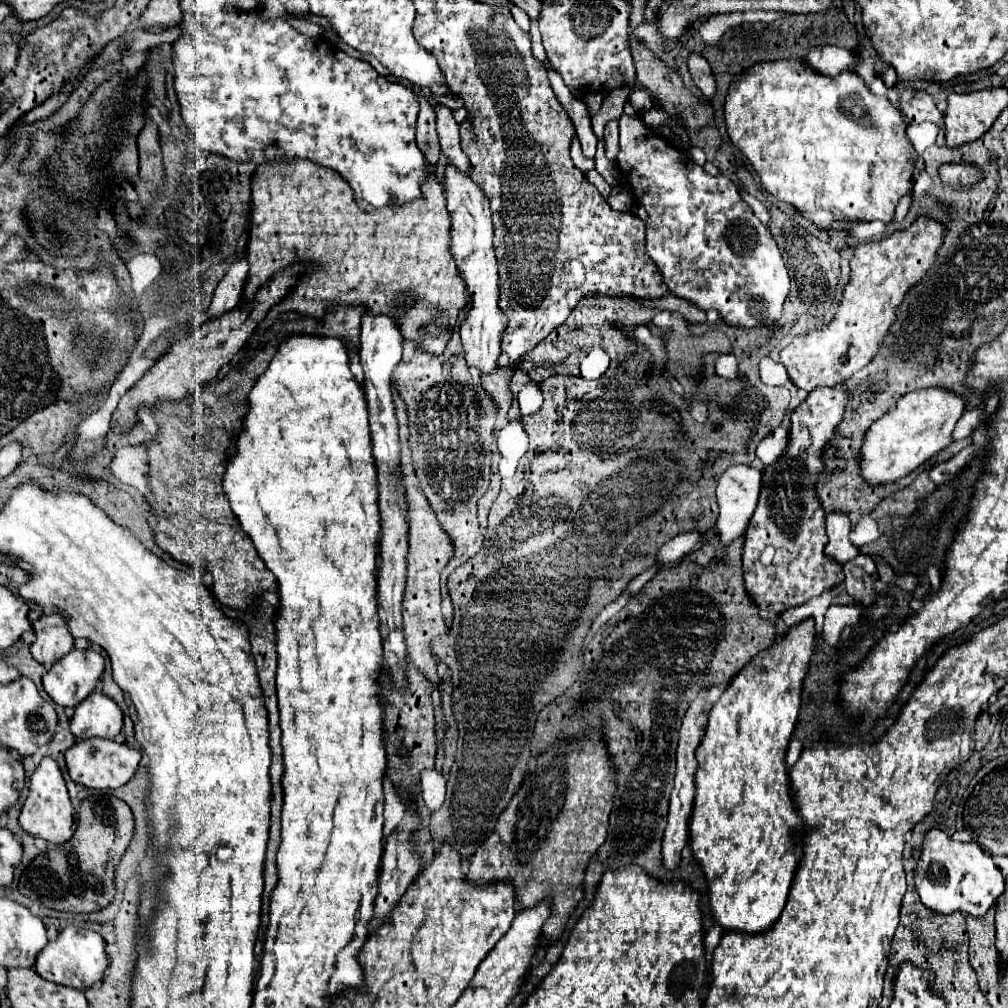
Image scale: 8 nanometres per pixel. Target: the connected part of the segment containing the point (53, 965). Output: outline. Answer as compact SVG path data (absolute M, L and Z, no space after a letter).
M67 925L63 931L59 931L57 939L47 943L47 947L37 955L35 963L35 971L43 979L81 991L89 989L95 981L101 981L105 969L107 969L107 953L103 937L89 929L77 929L75 925Z

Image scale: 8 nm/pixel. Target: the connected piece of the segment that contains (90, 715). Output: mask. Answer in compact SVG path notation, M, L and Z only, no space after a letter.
M93 691L87 699L83 699L77 707L75 707L75 715L71 717L71 733L77 739L89 739L89 737L105 737L105 739L113 739L123 727L123 711L121 707L107 697L103 691Z

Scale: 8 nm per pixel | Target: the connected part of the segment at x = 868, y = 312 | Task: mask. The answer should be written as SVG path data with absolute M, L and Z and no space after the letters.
M917 217L907 229L893 231L881 241L859 243L851 257L851 275L841 295L841 305L831 321L805 335L795 335L779 357L795 385L837 385L863 369L877 353L905 295L933 267L947 229L939 219Z

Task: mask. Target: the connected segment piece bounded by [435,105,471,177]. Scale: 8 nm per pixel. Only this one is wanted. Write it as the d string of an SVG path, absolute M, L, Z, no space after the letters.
M443 105L435 107L437 113L437 135L439 135L439 143L441 143L441 151L447 155L447 159L463 173L469 177L471 173L471 163L469 157L463 153L461 145L459 145L459 127L455 125L455 121L449 115L449 109Z

